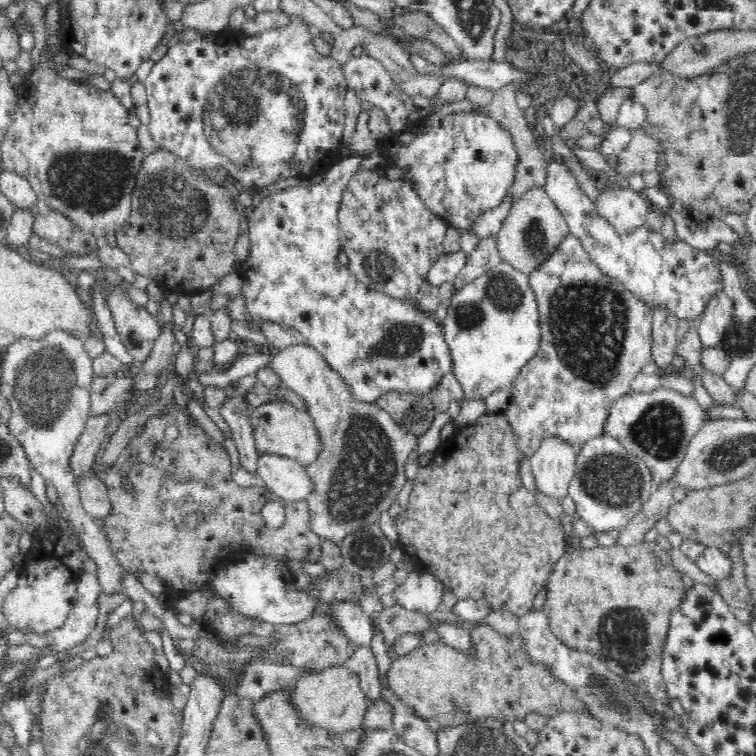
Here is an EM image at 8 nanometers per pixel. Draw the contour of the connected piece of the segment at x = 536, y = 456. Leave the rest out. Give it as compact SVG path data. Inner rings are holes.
M548 436L528 459L537 490L559 500L568 494L570 481L575 477L576 472L576 447L568 443L568 440L561 440L560 436Z

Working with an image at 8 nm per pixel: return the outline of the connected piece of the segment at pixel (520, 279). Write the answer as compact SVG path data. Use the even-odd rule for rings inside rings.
M504 259L458 290L440 325L466 399L482 401L496 389L510 390L523 366L540 352L538 303L528 274Z

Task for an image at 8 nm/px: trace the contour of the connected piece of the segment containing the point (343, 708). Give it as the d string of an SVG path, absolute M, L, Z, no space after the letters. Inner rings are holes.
M334 665L300 677L288 690L288 705L296 710L301 721L310 727L341 734L363 724L368 707L364 693L360 689L358 675L344 669L341 665Z

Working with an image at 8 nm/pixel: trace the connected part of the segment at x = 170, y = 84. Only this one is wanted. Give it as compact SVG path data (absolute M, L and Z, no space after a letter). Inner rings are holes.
M308 22L302 24L280 25L268 28L262 34L244 35L242 32L224 29L219 34L202 33L196 40L189 42L174 41L168 47L168 51L160 60L152 66L151 72L145 79L147 92L147 106L150 113L149 129L152 138L162 147L175 156L183 159L186 164L194 169L215 168L227 169L228 174L235 177L242 184L254 184L265 186L276 184L279 180L288 180L289 177L297 179L314 180L324 175L338 159L338 152L343 143L345 126L345 94L347 92L347 80L343 66L333 57L320 54L314 47L312 35L314 26Z

